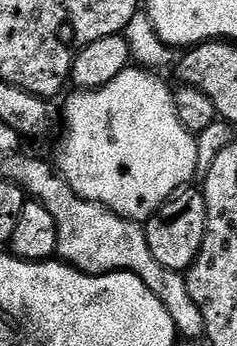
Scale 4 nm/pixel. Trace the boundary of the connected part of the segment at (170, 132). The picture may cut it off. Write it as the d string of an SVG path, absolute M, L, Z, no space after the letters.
M130 66L124 68L119 74L115 74L115 78L111 78L111 82L107 82L107 86L102 88L90 88L88 90L74 91L74 96L65 104L65 112L63 108L63 128L65 124L65 141L61 144L61 157L55 160L55 167L61 176L69 183L71 190L75 190L75 194L79 194L84 200L90 200L96 204L102 204L104 208L110 208L115 215L124 216L126 220L136 220L144 222L150 216L155 215L158 208L169 199L170 196L177 195L182 188L190 183L189 179L197 176L196 170L196 146L197 136L187 131L179 122L179 114L175 110L175 102L173 101L174 93L169 92L169 88L160 80L160 75L154 74L152 71L146 70L140 66Z

